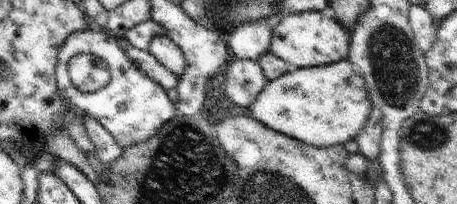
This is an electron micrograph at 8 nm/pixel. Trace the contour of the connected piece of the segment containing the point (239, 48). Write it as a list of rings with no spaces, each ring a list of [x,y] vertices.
[[[265,19],[258,20],[256,23],[247,23],[237,27],[234,31],[229,32],[228,45],[233,58],[247,59],[258,61],[261,55],[270,52],[272,41],[272,28],[267,24]]]

